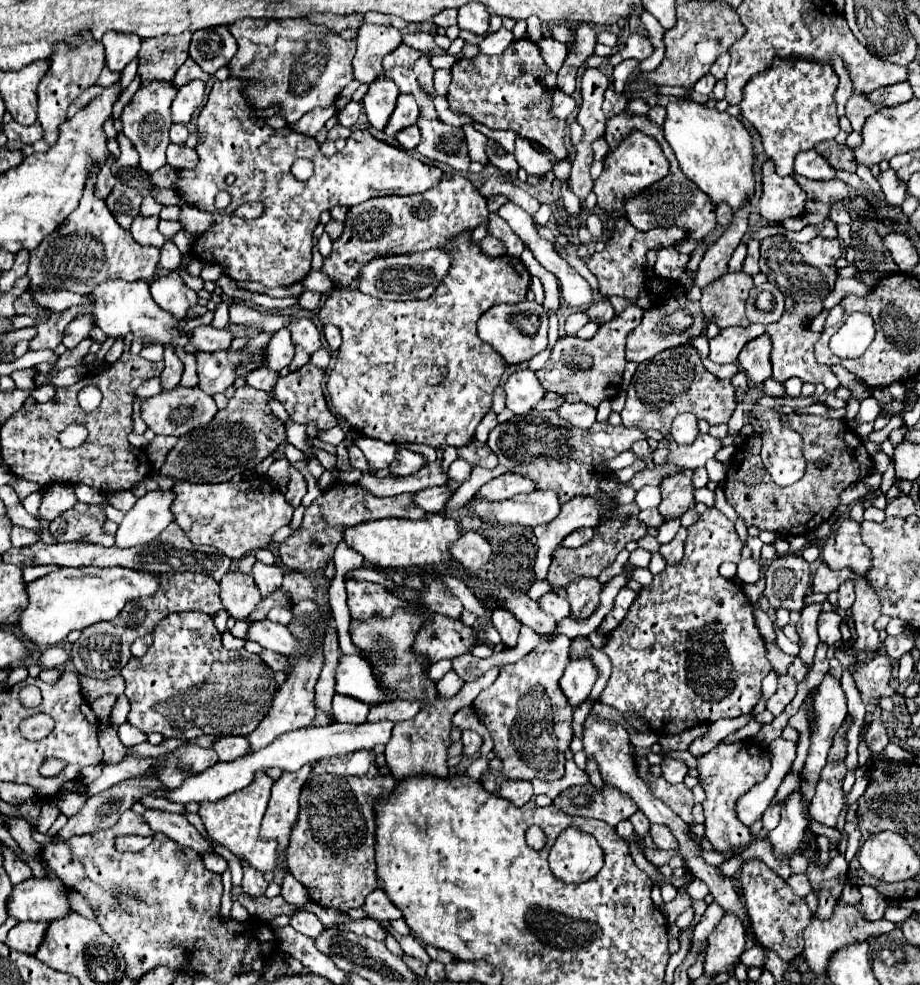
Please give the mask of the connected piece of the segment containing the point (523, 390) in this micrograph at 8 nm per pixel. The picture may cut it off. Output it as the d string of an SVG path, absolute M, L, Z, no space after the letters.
M530 369L512 373L504 389L506 389L506 407L512 409L516 415L530 413L536 407L536 403L546 395L546 389L538 381L536 373Z

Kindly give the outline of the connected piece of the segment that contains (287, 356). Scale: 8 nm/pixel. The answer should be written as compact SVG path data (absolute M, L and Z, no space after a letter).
M280 329L264 345L264 367L278 373L282 367L290 365L292 355L294 355L294 345L290 333L286 329Z

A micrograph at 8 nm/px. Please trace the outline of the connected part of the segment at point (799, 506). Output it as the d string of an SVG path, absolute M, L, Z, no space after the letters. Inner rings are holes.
M790 415L790 429L802 435L802 449L806 457L806 473L800 481L790 487L780 487L772 481L768 471L764 471L760 459L762 439L758 435L746 439L728 465L728 475L724 483L726 501L736 509L738 517L746 527L754 525L760 531L776 531L780 535L804 535L812 533L820 523L824 523L834 509L840 505L838 495L864 475L872 471L872 459L858 439L858 435L844 423L820 415ZM814 459L824 461L824 467L816 467Z

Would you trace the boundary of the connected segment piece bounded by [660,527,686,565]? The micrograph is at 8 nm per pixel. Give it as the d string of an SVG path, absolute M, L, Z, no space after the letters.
M680 527L680 531L676 533L676 537L670 543L666 543L666 545L660 547L660 555L666 559L668 565L676 565L676 563L682 561L682 555L684 555L684 539L686 539L686 529Z

